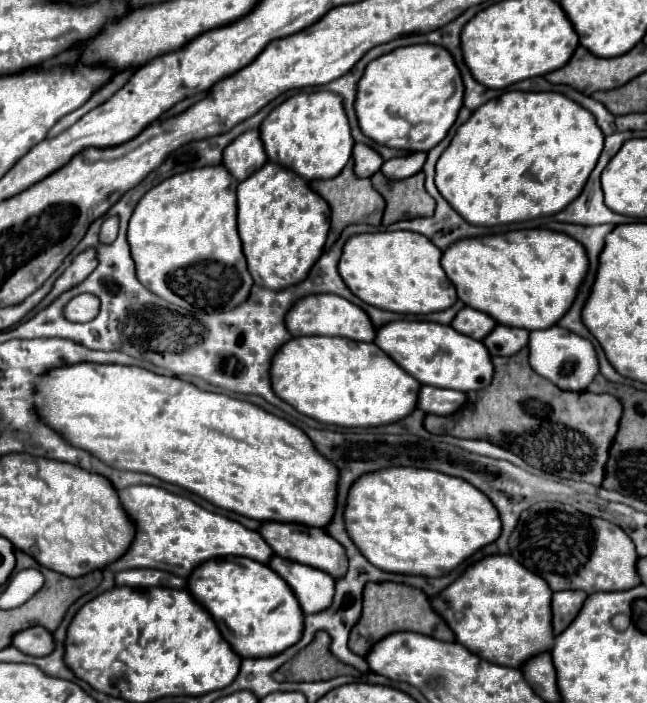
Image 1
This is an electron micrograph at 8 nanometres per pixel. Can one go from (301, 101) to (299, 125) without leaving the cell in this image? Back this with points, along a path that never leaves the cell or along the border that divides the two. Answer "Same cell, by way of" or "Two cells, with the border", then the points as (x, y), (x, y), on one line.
Same cell, by way of (301, 113)

